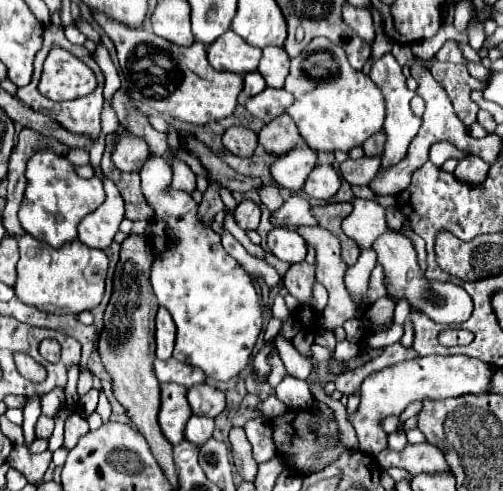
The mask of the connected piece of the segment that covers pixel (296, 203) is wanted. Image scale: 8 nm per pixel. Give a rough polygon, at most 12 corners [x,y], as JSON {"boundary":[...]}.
{"boundary":[[289,195],[273,225],[315,225],[305,197]]}

